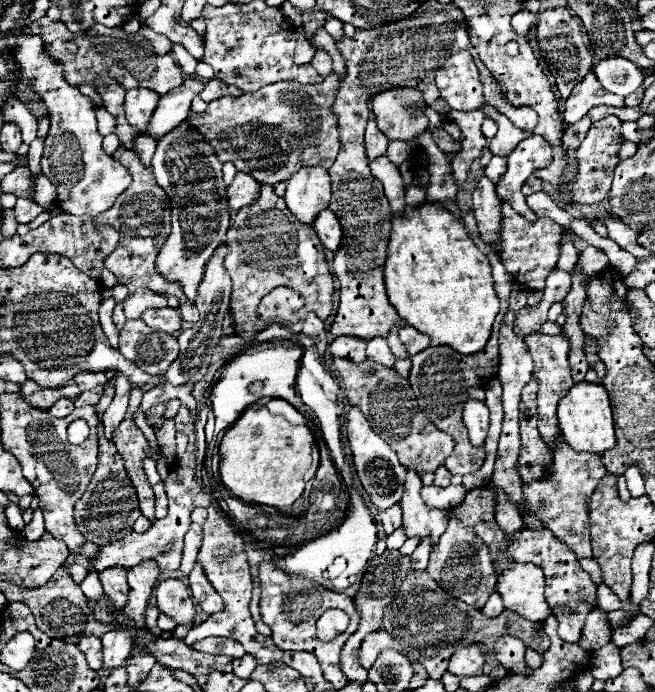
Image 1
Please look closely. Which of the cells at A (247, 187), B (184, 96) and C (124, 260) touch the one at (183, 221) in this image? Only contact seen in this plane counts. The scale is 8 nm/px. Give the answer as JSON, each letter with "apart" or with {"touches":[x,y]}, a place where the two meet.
{"A":{"touches":[227,197]},"B":{"touches":[170,130]},"C":{"touches":[168,234]}}

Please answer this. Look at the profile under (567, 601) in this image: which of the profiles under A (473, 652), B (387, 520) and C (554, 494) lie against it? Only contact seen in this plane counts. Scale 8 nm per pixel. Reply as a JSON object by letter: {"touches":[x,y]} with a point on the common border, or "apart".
{"A":"apart","B":"apart","C":{"touches":[574,553]}}

